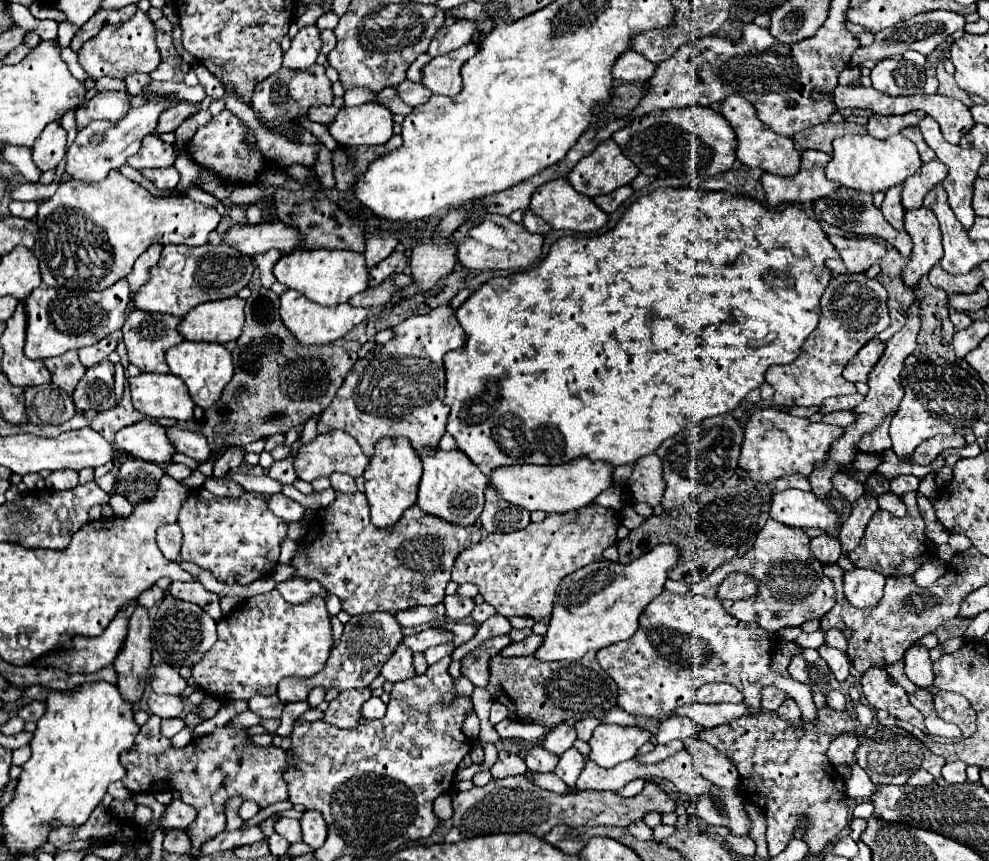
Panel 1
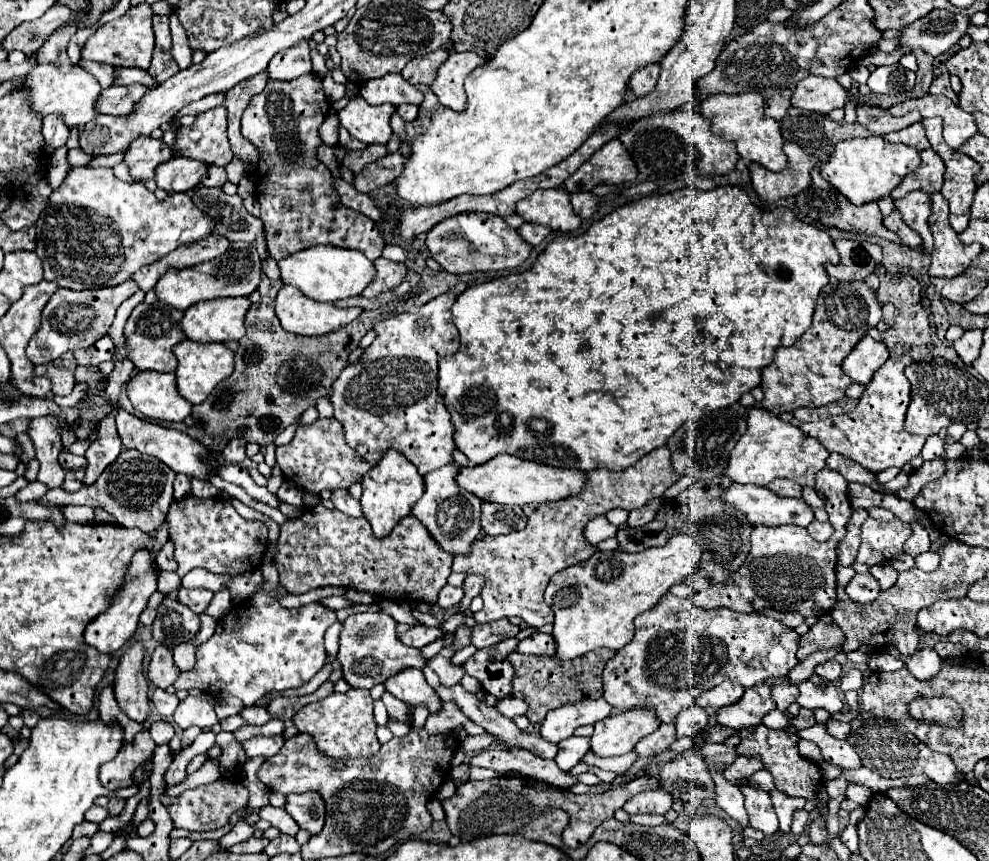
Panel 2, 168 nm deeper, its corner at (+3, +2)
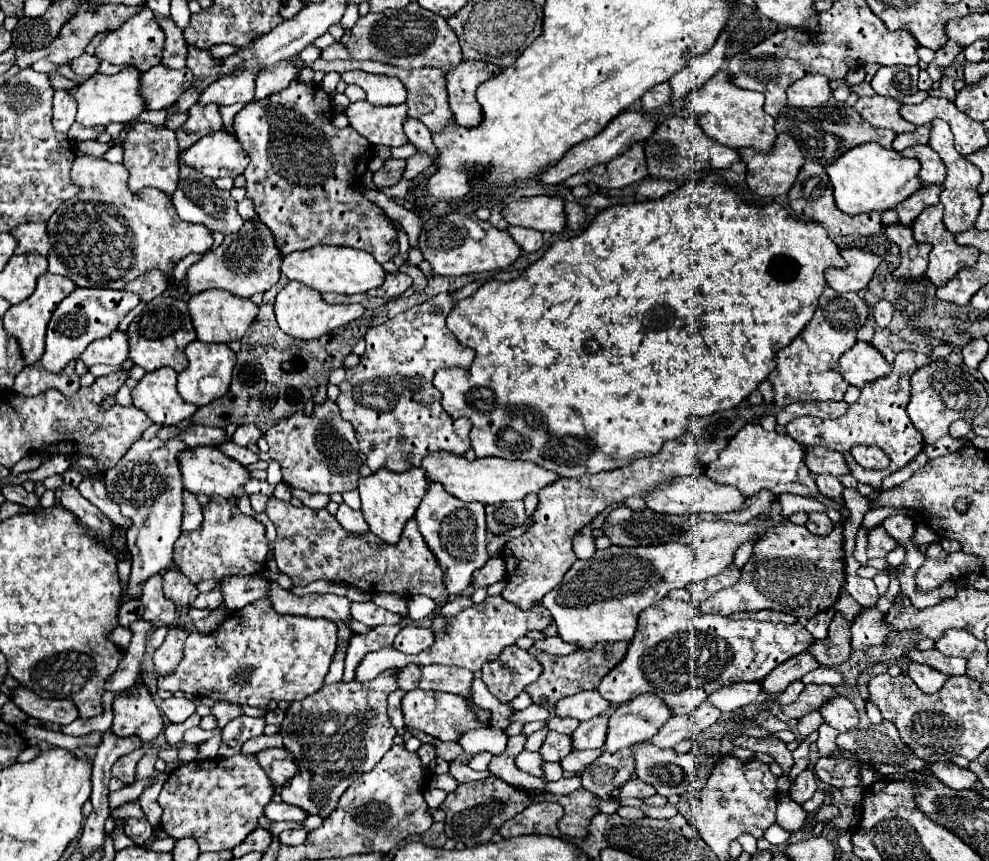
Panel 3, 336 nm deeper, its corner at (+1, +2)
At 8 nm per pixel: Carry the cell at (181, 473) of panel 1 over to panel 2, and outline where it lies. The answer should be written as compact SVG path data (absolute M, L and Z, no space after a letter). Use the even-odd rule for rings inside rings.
M176 475L176 481L174 481L174 499L184 499L190 495L190 479L186 475Z

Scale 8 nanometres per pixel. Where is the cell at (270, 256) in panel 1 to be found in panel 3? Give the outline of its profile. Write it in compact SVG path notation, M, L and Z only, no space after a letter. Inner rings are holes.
M180 163L180 181L172 195L172 203L176 205L180 219L184 219L188 223L202 223L210 231L218 231L222 235L238 233L244 225L244 219L238 215L236 201L232 199L230 191L218 189L212 179L200 175L198 171L192 171L192 167L186 167L184 163Z

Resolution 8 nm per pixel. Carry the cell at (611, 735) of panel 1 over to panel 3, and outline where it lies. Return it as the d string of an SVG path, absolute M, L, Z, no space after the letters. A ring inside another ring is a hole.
M642 695L632 703L620 705L608 721L608 737L604 751L616 753L624 747L650 739L672 717L666 703L656 695Z

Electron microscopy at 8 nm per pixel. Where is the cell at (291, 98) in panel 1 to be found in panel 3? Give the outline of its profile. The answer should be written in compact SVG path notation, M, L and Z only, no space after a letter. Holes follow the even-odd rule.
M302 81L290 83L284 91L270 95L268 99L254 99L244 105L244 109L236 113L234 129L240 145L250 157L250 163L244 171L246 197L254 203L260 221L272 231L276 247L282 255L310 249L314 245L348 245L370 253L378 263L392 261L398 255L396 231L386 221L382 209L376 203L354 191L354 187L360 183L360 175L366 169L370 145L364 137L360 137L360 133L352 131L352 127L332 127L330 113L330 97L320 93L318 101L318 87L306 85Z

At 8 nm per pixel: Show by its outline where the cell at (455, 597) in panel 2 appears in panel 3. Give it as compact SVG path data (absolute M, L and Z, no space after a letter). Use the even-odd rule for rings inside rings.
M430 483L418 511L416 521L418 529L424 535L426 545L438 557L444 571L444 587L450 595L458 597L468 585L470 577L476 569L480 569L486 561L486 521L484 521L484 505L480 503L464 503L450 495L442 483Z

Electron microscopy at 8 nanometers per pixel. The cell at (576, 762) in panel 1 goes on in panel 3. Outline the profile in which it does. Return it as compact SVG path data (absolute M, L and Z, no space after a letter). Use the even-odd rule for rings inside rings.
M600 715L596 719L580 723L580 727L572 733L572 747L582 751L582 749L600 749L606 739L606 727L608 727L608 717Z

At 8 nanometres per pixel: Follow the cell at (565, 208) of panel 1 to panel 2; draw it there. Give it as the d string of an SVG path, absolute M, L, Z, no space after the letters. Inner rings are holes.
M538 189L530 197L518 201L514 213L522 215L524 221L528 221L528 223L544 225L544 227L550 227L552 231L564 231L564 233L576 231L580 227L580 223L582 223L582 219L572 211L570 195L564 189Z

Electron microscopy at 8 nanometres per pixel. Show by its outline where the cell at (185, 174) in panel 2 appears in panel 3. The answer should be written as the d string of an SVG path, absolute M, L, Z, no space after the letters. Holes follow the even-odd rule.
M224 129L180 151L180 159L210 179L238 177L248 165L248 153Z

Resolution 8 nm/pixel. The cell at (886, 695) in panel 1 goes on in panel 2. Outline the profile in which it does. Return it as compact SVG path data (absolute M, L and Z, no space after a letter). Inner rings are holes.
M932 697L932 699L918 699L912 701L910 705L910 715L922 721L936 721L942 725L956 725L958 719L962 717L962 707L954 703L950 697Z

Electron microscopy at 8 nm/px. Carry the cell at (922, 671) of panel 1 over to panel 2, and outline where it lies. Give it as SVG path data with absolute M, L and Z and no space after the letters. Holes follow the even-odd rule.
M924 647L906 659L906 667L918 681L930 681L934 679L934 675L938 675L942 667L942 659L934 649Z

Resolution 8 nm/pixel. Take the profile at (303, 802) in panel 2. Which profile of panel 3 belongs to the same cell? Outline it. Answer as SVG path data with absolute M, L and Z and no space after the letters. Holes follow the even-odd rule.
M388 669L384 673L380 673L376 679L372 679L370 683L332 683L322 687L320 691L316 691L310 697L304 697L302 701L294 701L288 709L286 709L286 719L282 723L280 733L284 735L284 747L288 747L294 755L294 759L300 765L300 775L296 775L294 779L290 779L280 795L284 803L296 805L300 809L304 809L308 815L322 815L324 819L336 809L340 795L346 791L346 787L364 771L370 771L382 757L384 753L392 747L392 739L396 735L396 729L390 725L388 715L386 715L386 697L388 693L392 693L398 685L396 679L392 677L390 671L396 669Z

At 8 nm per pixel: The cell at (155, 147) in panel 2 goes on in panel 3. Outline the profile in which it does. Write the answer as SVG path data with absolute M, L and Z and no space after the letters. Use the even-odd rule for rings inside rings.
M138 123L130 129L124 141L124 167L128 169L130 191L140 191L142 187L156 187L168 195L178 183L178 143L176 135L168 127L154 127L150 123Z

